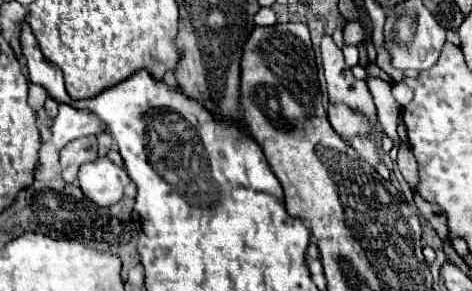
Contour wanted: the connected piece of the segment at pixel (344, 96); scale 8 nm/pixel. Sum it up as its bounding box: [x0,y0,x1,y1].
[321,35,377,129]

